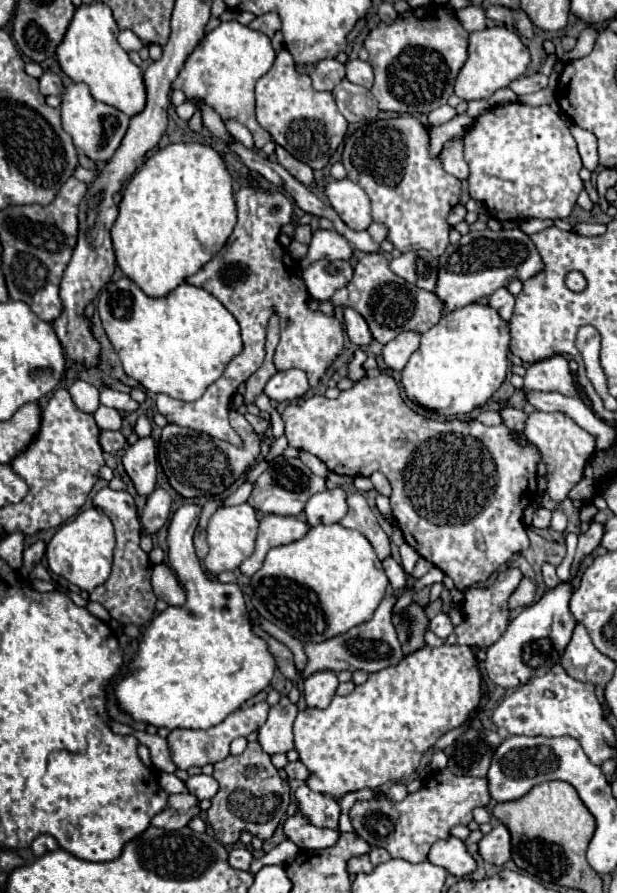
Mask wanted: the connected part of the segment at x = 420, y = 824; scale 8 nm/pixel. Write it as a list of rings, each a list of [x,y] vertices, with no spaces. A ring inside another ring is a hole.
[[[448,767],[432,773],[424,787],[416,793],[410,793],[404,801],[392,801],[378,793],[376,799],[356,801],[350,809],[350,819],[354,831],[372,847],[382,847],[390,853],[390,857],[400,857],[410,863],[420,863],[428,857],[430,847],[438,839],[450,837],[450,829],[454,825],[468,825],[474,817],[472,811],[476,807],[486,807],[490,801],[488,779],[486,777],[470,777],[470,775],[454,775]]]

